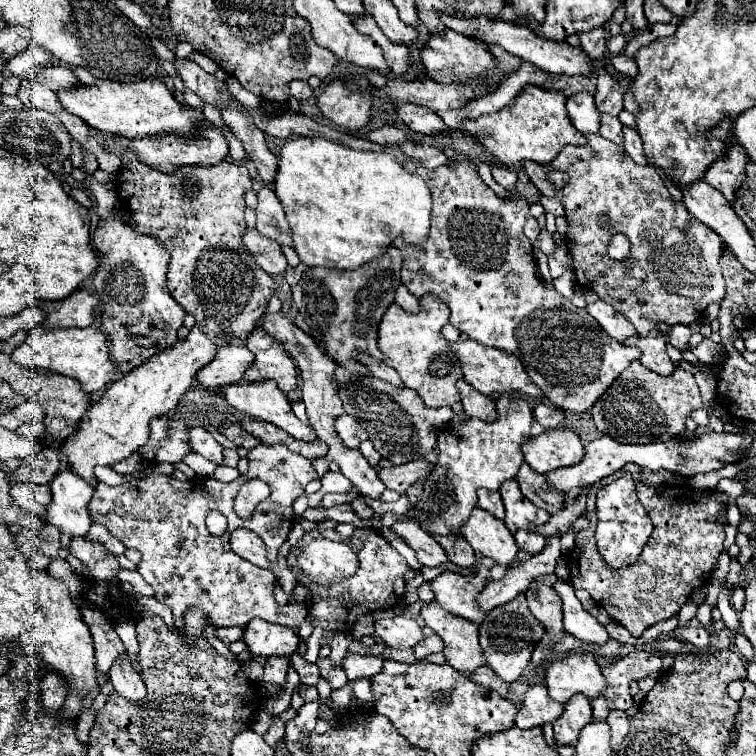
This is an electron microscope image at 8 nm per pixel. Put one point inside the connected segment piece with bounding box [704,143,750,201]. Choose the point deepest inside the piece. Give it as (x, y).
(726, 176)

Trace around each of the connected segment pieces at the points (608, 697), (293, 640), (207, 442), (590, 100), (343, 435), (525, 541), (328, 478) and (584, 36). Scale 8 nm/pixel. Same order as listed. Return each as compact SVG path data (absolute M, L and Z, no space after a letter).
M630 651L628 655L620 657L618 661L606 665L602 669L602 673L608 681L608 687L600 697L590 701L590 705L594 709L594 719L606 721L606 717L612 709L628 711L634 705L630 699L630 693L628 693L628 683L630 681L638 682L646 675L658 673L660 667L662 667L662 657L654 655L654 653L646 653L646 651Z
M252 619L246 625L242 641L248 645L252 657L272 657L272 655L292 655L298 649L298 635L294 629L268 623L264 619Z
M194 427L188 431L190 433L190 445L196 453L200 453L202 457L206 457L208 461L216 463L216 465L222 465L222 445L202 427Z
M588 91L574 93L568 97L566 103L568 115L572 119L572 125L582 133L598 133L600 129L600 113L594 105L594 95Z
M342 413L336 419L336 433L340 435L340 439L344 441L346 447L358 447L362 441L368 439L368 433L360 427L356 417L352 417L348 413Z
M516 531L514 539L516 539L516 545L520 549L528 551L530 555L540 553L544 549L544 543L548 543L548 537L540 535L540 533L534 533L534 531Z
M326 473L322 479L322 487L320 487L320 495L326 495L326 493L348 493L352 483L348 479L344 479L340 473Z
M596 27L592 31L582 31L578 33L580 37L580 47L592 57L592 59L602 59L606 51L606 29Z

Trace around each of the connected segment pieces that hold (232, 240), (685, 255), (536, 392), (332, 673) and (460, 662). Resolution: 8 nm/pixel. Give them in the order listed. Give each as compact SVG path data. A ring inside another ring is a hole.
M122 151L120 159L122 167L116 173L118 201L134 215L134 229L154 235L170 253L168 291L174 301L186 313L194 315L196 325L206 331L206 335L212 335L218 345L228 343L224 337L246 341L246 337L256 329L258 319L264 315L268 299L276 291L274 279L266 271L260 271L258 263L242 243L246 231L244 193L252 189L248 169L244 165L222 161L212 167L180 167L180 171L162 173L140 163L132 151Z
M586 135L586 139L588 143L582 147L564 147L558 157L548 163L548 167L524 161L526 175L542 195L554 197L556 193L554 187L544 179L548 171L560 169L570 173L570 181L562 189L560 201L564 207L564 217L568 221L566 245L572 255L578 285L596 291L596 295L604 303L620 311L636 327L640 337L646 337L648 331L658 327L660 323L672 327L676 323L690 325L702 319L706 307L710 303L720 303L724 297L724 277L720 271L720 255L724 253L722 239L710 227L704 227L704 223L692 219L684 203L676 201L668 193L664 181L652 165L636 165L628 155L624 155L622 147L616 147L616 143L600 135ZM614 233L624 233L630 239L630 255L624 259L624 263L610 259L606 253L606 245Z
M474 339L452 343L452 349L456 351L456 355L460 359L460 367L462 367L462 373L464 373L464 381L468 385L472 385L474 389L478 389L482 395L520 393L524 397L544 399L544 393L540 393L540 387L536 387L532 383L532 379L528 377L524 365L520 363L520 359L516 355L506 353L506 351L500 351L500 349L494 349L494 347L486 347L482 343L476 343Z
M329 657L318 658L316 665L320 667L322 679L326 679L332 689L340 689L340 687L344 687L348 683L344 669L332 669L332 661Z
M436 601L428 603L420 611L426 625L440 635L444 643L444 655L446 661L460 673L470 675L484 663L484 653L478 645L478 625L472 621L466 621L462 617L456 617L448 611L444 611Z

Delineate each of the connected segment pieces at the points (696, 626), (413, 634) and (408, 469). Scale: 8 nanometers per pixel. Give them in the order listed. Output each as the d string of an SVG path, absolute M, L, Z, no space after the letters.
M694 617L692 621L688 621L684 627L676 627L672 631L672 637L682 641L682 643L688 643L688 645L694 645L698 651L704 651L708 645L710 645L710 635L708 631L704 629L704 625Z
M404 615L392 619L380 619L374 623L376 635L394 649L408 649L414 647L422 639L420 625Z
M416 459L416 461L410 461L406 465L398 465L398 467L378 471L380 481L388 489L394 489L398 493L404 493L418 477L426 477L428 473L430 473L430 465L424 459Z

